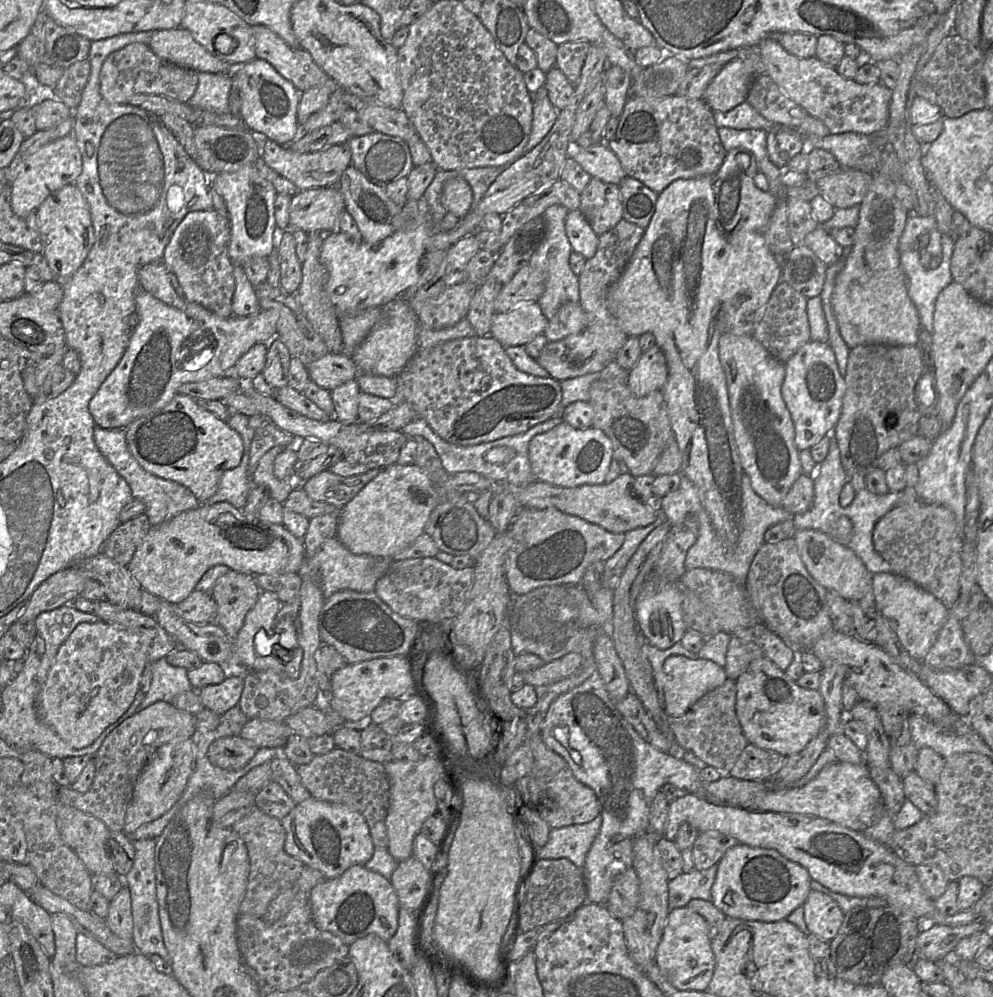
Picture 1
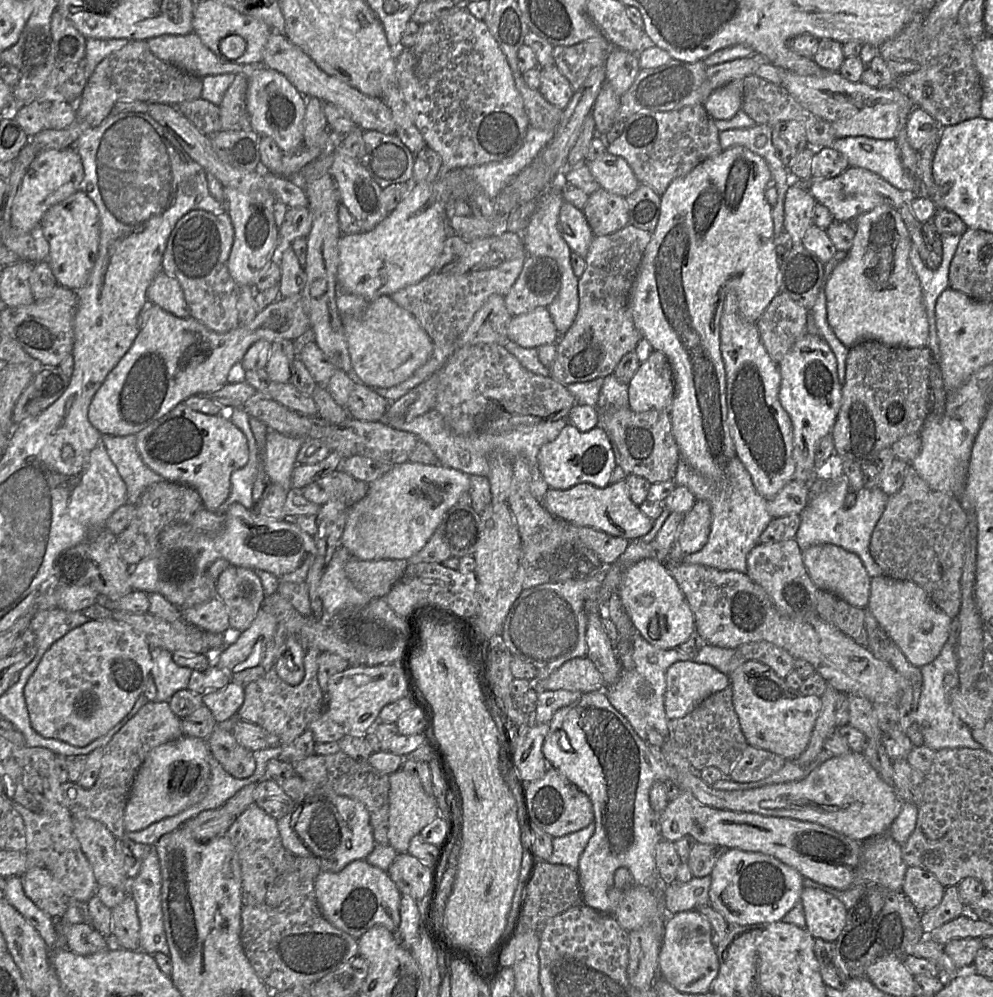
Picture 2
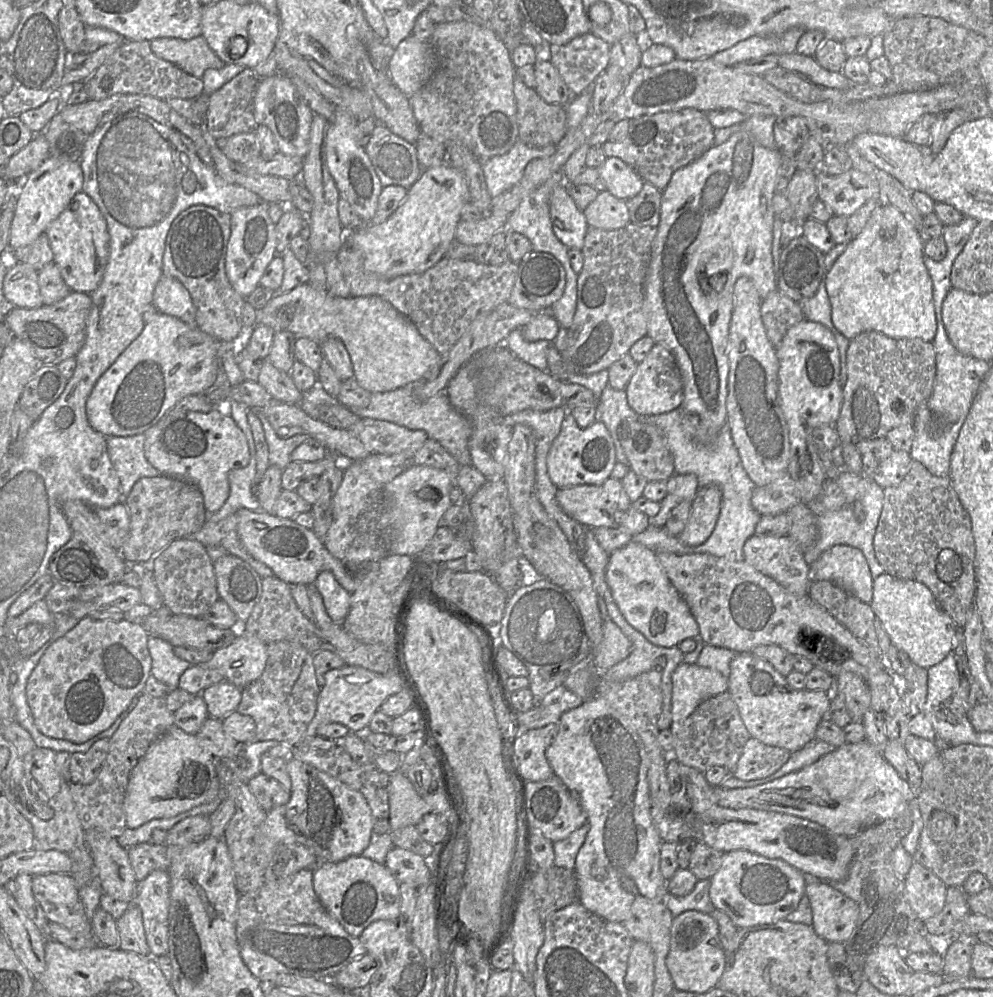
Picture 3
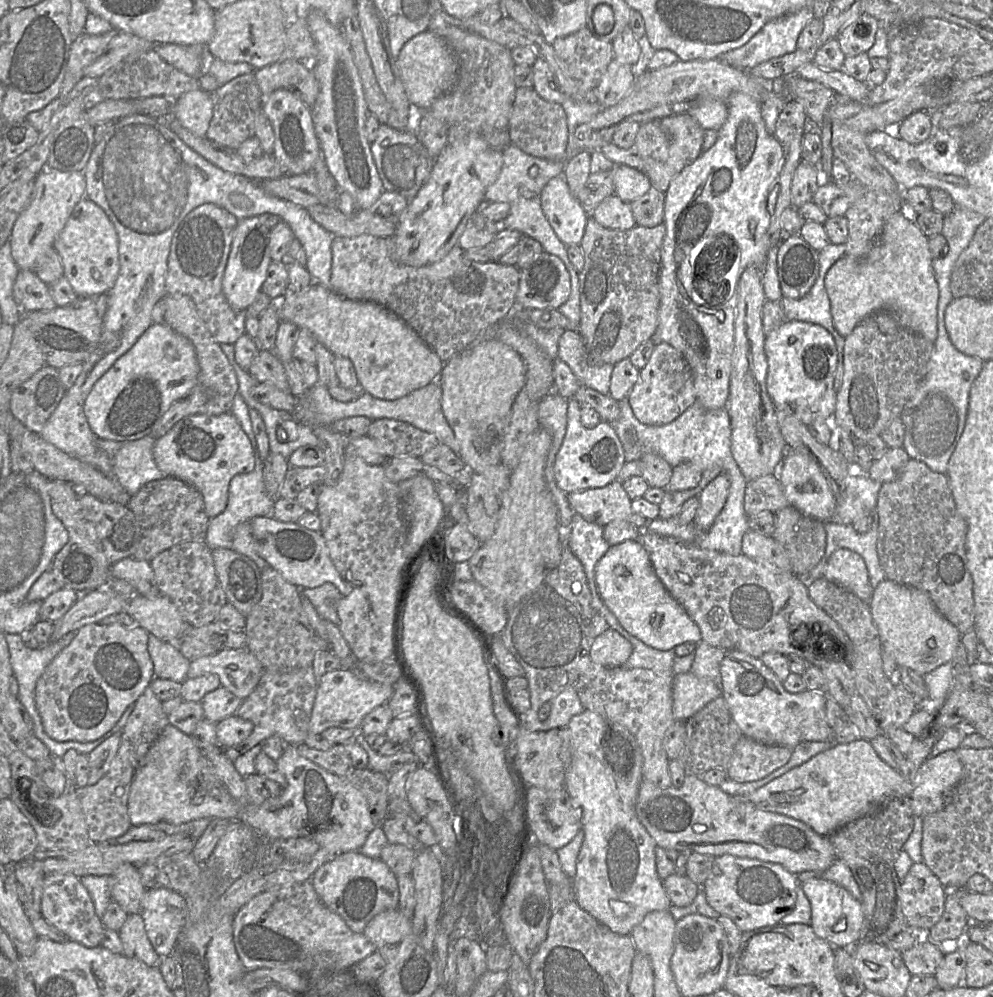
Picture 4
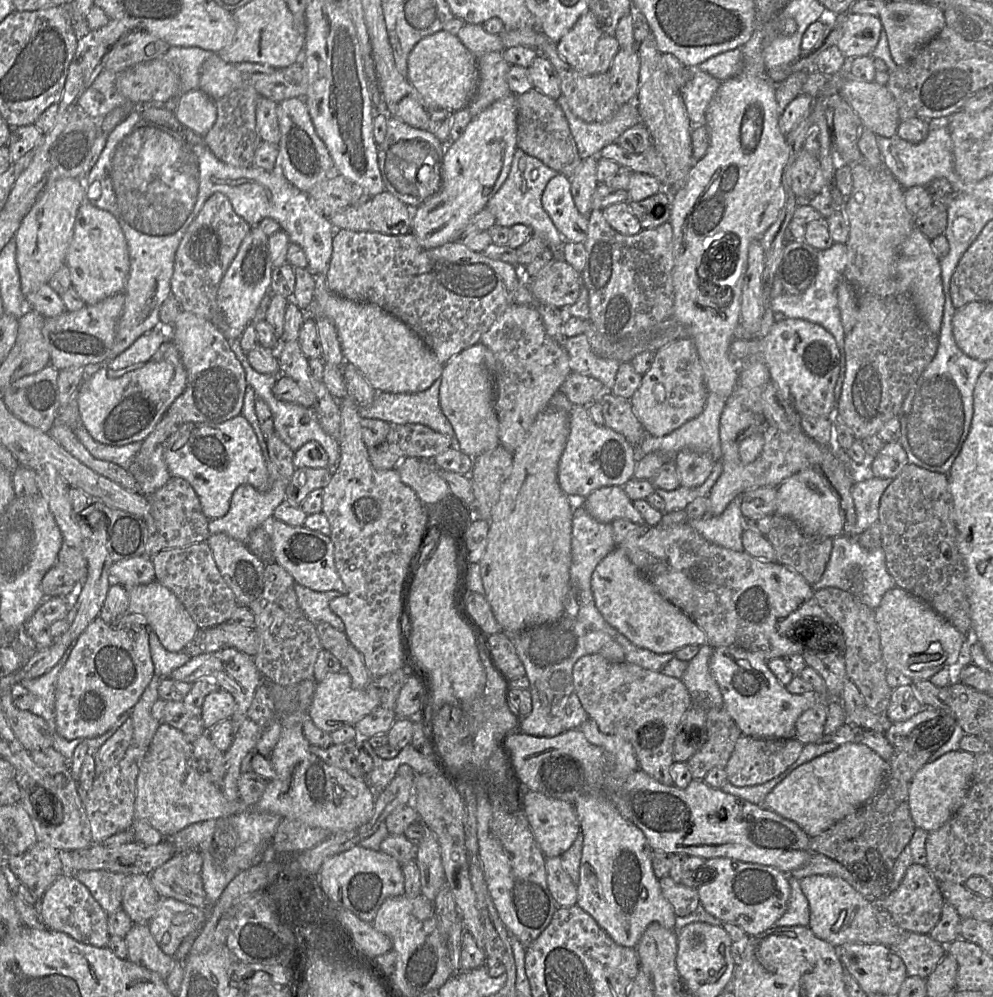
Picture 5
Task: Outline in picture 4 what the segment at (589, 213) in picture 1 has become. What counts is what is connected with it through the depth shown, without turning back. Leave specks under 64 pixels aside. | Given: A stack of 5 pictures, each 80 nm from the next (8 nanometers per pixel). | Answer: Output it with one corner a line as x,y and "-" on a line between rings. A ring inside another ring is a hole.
614,194
605,198
589,216
611,230
626,231
637,225
629,203

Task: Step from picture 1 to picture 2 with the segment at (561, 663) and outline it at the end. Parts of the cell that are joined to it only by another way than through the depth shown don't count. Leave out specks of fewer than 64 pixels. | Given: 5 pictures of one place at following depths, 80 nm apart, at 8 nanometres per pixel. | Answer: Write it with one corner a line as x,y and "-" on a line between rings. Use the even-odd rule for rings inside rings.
576,657
563,663
545,679
529,680
537,693
551,690
577,691
582,694
605,691
603,678
588,657

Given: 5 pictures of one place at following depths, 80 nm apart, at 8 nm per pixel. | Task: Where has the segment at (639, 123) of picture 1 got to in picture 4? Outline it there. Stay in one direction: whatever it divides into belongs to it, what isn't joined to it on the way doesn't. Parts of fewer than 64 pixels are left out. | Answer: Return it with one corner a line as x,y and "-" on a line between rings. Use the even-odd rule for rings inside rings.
672,114
642,123
632,147
622,149
610,142
600,151
615,165
626,165
644,173
653,187
665,192
672,179
703,153
704,131
690,114

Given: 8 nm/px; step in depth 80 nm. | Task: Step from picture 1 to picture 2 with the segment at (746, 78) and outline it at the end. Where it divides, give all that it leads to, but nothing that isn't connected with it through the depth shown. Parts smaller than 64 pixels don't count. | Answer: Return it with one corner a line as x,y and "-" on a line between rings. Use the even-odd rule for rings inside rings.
734,80
713,90
703,105
707,113
716,120
733,117
741,109
742,102
742,80

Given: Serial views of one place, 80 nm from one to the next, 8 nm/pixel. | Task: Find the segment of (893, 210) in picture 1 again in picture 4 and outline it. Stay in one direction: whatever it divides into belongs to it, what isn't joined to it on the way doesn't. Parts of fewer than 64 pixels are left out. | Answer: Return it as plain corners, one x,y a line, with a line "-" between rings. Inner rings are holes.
904,208
893,213
886,221
877,243
868,254
861,258
854,258
845,254
827,272
825,288
830,300
835,329
845,338
864,318
876,312
890,311
904,327
934,343
938,335
937,304
939,290
932,261
929,238
919,228
908,210

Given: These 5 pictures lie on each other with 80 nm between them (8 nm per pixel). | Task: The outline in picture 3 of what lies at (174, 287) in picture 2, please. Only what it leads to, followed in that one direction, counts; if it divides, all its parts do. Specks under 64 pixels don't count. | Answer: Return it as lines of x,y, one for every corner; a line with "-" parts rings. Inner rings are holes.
162,274
153,293
153,304
163,314
198,328
196,310
188,290
175,278

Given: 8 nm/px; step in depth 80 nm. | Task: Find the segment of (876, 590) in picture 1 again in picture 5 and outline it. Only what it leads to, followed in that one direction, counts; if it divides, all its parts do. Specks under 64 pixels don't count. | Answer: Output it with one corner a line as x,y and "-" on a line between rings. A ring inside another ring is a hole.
895,586
888,590
875,610
880,646
886,669
898,671
909,684
929,680
944,668
960,666
965,635
940,616
928,603

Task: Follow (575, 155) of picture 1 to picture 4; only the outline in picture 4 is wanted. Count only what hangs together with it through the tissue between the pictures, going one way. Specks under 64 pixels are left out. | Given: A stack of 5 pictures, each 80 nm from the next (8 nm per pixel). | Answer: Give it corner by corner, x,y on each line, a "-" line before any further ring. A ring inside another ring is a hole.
615,165
610,173
614,195
626,203
640,198
652,187
649,178
635,168

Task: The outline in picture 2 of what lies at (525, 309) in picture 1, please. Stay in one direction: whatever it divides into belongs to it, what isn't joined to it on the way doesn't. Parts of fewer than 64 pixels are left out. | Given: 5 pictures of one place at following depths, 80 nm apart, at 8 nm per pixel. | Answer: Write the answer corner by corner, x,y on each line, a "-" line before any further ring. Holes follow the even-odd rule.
546,307
513,316
507,329
507,338
524,348
556,344
560,335

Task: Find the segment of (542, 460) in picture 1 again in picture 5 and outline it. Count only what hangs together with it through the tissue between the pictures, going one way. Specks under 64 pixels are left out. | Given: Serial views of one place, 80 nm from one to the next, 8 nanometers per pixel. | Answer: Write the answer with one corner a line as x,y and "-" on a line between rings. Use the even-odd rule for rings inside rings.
572,405
569,435
558,465
558,483
570,498
583,500
592,491
606,486
622,486
633,478
640,457
635,446
614,430
595,424
587,407

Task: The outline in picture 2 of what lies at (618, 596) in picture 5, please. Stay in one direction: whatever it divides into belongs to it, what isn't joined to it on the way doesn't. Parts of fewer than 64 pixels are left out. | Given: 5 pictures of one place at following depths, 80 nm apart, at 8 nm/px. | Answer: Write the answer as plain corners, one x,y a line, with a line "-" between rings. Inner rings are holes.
645,558
627,567
618,595
636,630
657,648
678,648
696,633
695,618
682,591
666,564
655,558

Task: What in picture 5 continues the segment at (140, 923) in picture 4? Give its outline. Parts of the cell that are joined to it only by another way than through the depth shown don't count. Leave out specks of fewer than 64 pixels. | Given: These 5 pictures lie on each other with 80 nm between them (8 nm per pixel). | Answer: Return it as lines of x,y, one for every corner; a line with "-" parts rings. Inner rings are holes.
134,923
124,940
128,949
128,960
157,973
164,980
167,978
175,958
160,949
147,924

